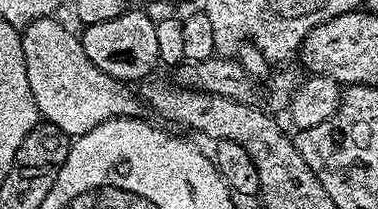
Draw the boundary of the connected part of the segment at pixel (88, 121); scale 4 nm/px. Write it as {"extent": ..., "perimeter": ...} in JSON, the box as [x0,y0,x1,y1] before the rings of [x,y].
{"extent":[20,16,142,138],"perimeter":[[[42,16],[30,22],[22,29],[20,41],[26,58],[26,78],[30,78],[30,94],[34,94],[34,102],[38,106],[41,117],[52,127],[69,138],[75,138],[94,130],[102,122],[121,118],[136,118],[141,115],[142,100],[135,91],[132,92],[123,80],[115,80],[108,76],[90,58],[86,58],[86,50],[80,44],[80,36],[72,33],[58,19]]]}

